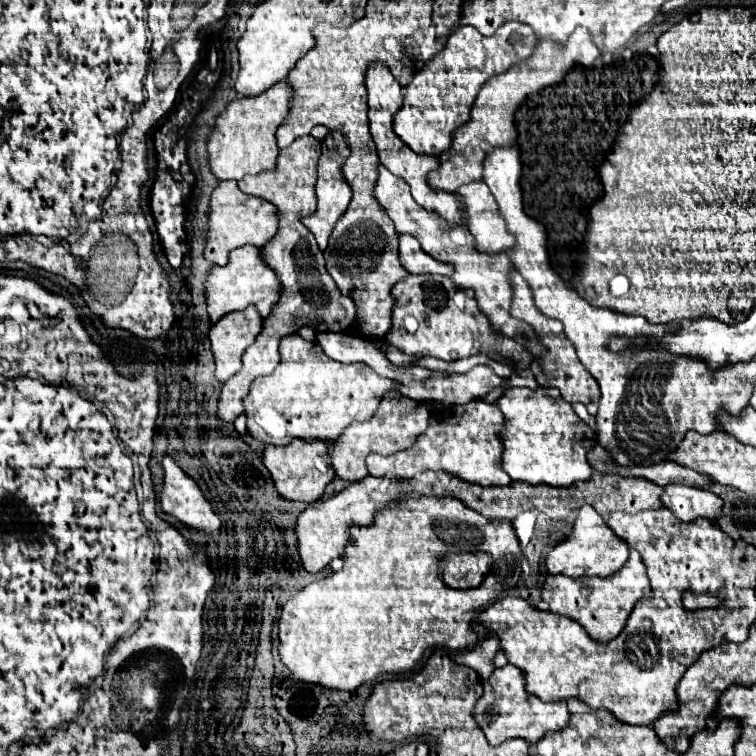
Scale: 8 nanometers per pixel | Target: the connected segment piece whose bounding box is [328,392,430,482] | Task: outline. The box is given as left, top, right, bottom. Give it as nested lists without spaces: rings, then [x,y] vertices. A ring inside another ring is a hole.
[[[386,392],[374,416],[366,422],[366,426],[364,424],[348,426],[348,430],[342,430],[340,436],[332,442],[328,452],[330,452],[330,466],[334,468],[334,476],[348,482],[360,482],[368,474],[364,460],[370,452],[394,454],[398,450],[412,446],[412,442],[416,442],[416,436],[428,428],[428,418],[430,412],[422,402],[404,398],[398,392]]]

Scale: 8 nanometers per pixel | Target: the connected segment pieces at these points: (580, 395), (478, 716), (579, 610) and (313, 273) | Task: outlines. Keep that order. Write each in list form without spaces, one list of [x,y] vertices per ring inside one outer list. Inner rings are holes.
[[[514,270],[510,274],[510,286],[512,286],[512,308],[510,308],[510,314],[518,320],[524,320],[526,324],[532,326],[532,330],[536,332],[538,336],[538,342],[548,348],[546,352],[534,356],[534,362],[532,362],[532,372],[536,374],[536,380],[540,386],[552,386],[552,388],[558,388],[562,398],[566,402],[582,402],[588,412],[594,416],[596,410],[598,410],[598,398],[600,398],[600,390],[596,386],[596,380],[584,370],[584,366],[580,366],[580,360],[576,360],[576,352],[574,352],[574,346],[568,346],[568,338],[564,336],[564,330],[562,330],[562,324],[552,320],[552,318],[546,318],[534,304],[534,298],[532,298],[532,290],[528,286],[528,282]]]
[[[516,666],[496,668],[490,678],[482,682],[484,694],[474,708],[474,720],[482,728],[490,746],[498,746],[510,738],[524,738],[528,744],[536,744],[548,730],[562,730],[568,722],[568,708],[564,702],[542,702],[540,698],[524,690],[524,674]]]
[[[630,550],[630,558],[622,570],[610,578],[568,578],[568,576],[548,576],[542,586],[542,600],[548,604],[548,610],[560,616],[576,620],[592,640],[610,642],[614,640],[628,622],[628,616],[634,604],[650,594],[650,584],[646,570],[642,566],[640,554]]]
[[[312,136],[296,138],[288,148],[280,150],[276,168],[256,176],[244,176],[238,182],[238,188],[248,196],[258,196],[274,204],[278,212],[278,232],[276,236],[260,248],[264,264],[276,272],[280,282],[280,300],[272,306],[266,326],[286,324],[292,330],[298,324],[314,324],[322,330],[348,330],[354,318],[354,302],[340,294],[338,286],[332,282],[332,276],[324,268],[324,256],[316,246],[310,230],[300,222],[304,216],[316,210],[316,162],[320,158],[320,142]]]

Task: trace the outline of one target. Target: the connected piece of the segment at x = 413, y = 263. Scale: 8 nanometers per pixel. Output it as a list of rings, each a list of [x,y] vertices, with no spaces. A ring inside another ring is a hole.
[[[408,234],[398,236],[398,258],[402,268],[406,268],[410,274],[452,274],[452,266],[444,266],[442,262],[436,262],[434,258],[428,258],[416,238]]]

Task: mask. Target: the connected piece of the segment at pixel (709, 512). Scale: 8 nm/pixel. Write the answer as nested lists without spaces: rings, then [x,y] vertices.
[[[666,484],[662,504],[682,522],[692,522],[696,518],[716,520],[722,514],[722,500],[716,494],[684,484]]]

